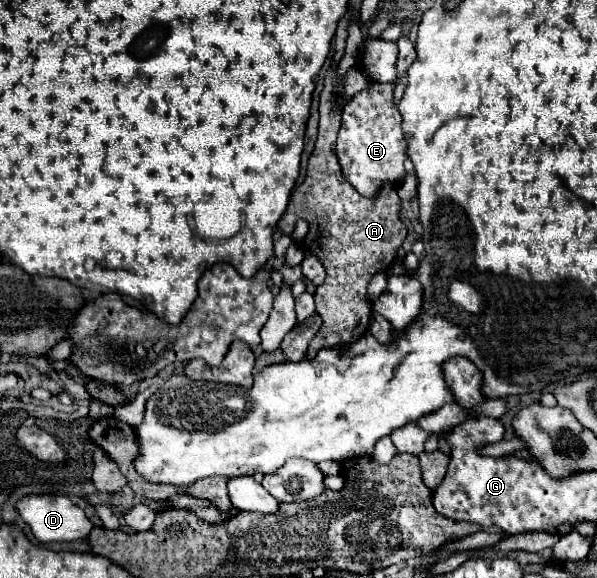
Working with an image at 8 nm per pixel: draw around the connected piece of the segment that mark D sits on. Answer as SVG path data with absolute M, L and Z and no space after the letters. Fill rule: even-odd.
M27 496L17 504L17 510L21 514L21 518L25 520L25 524L31 528L33 536L39 542L73 542L73 540L83 540L93 524L87 520L85 512L75 506L67 496Z

